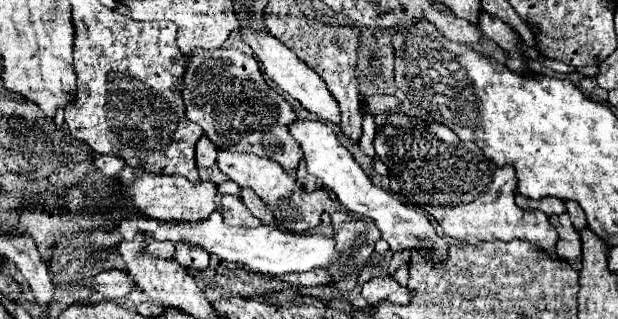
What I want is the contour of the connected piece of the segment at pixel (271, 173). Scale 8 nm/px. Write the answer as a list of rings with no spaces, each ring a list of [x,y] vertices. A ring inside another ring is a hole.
[[[219,150],[217,164],[225,176],[229,176],[239,186],[253,188],[255,194],[265,204],[269,204],[269,210],[275,212],[273,216],[277,220],[277,228],[281,228],[283,232],[285,230],[287,232],[311,232],[313,228],[319,226],[323,212],[333,214],[333,212],[343,210],[343,206],[337,200],[333,200],[329,196],[329,192],[325,192],[325,190],[313,190],[311,194],[305,192],[305,188],[301,188],[289,172],[285,172],[277,162],[273,162],[269,158],[259,158],[255,154]]]

